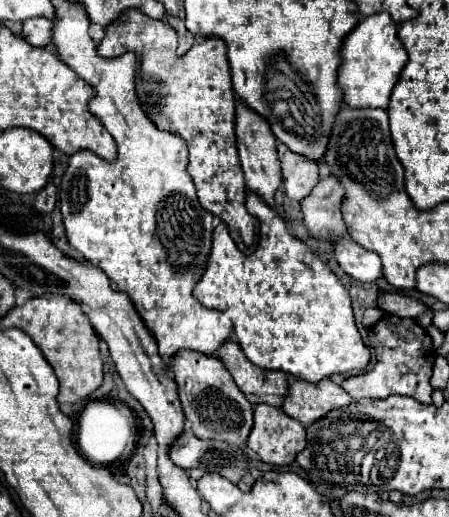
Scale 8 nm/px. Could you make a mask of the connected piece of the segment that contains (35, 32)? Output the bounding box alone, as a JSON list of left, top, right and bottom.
[22,18,52,46]

